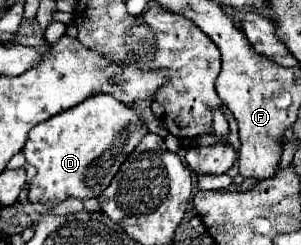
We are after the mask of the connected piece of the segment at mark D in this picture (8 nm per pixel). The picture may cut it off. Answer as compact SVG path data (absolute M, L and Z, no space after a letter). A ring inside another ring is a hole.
M96 94L38 124L30 132L30 140L22 150L28 164L38 170L28 190L30 202L58 204L66 198L98 198L146 134L148 128L142 124L138 114L122 102L116 102L110 94Z

